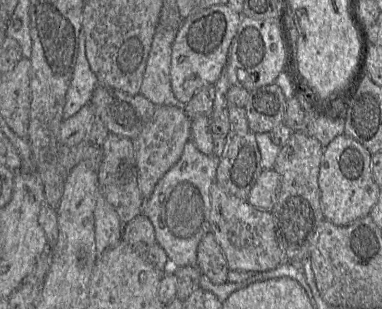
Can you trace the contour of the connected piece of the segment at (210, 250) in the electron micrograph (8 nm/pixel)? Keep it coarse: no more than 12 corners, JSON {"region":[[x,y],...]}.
{"region":[[212,232],[197,247],[197,266],[214,284],[229,267]]}

